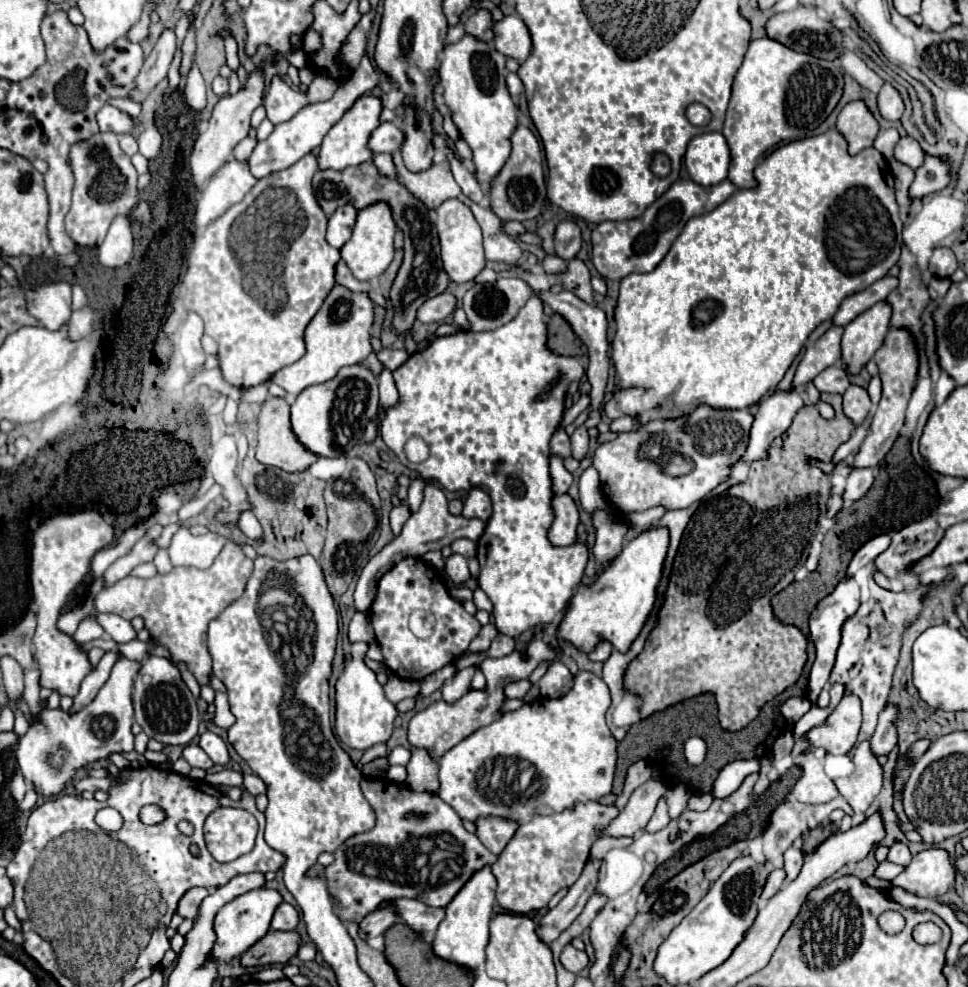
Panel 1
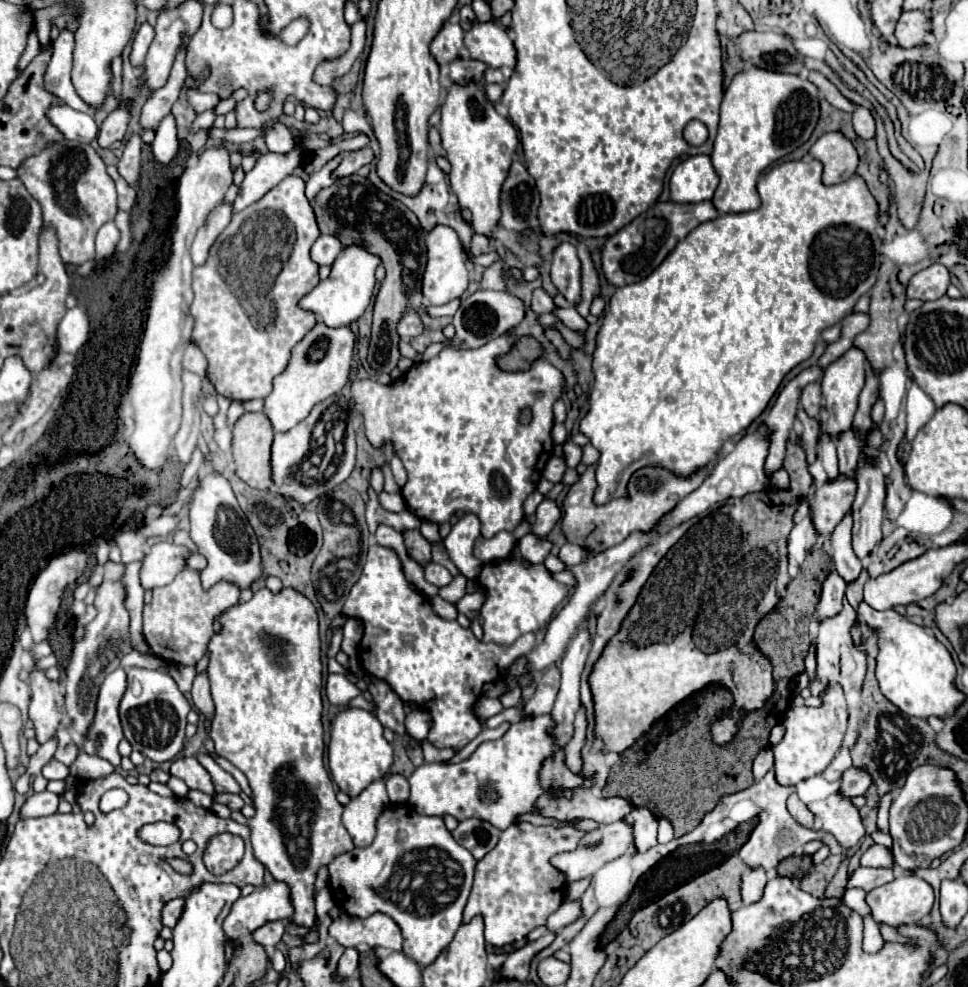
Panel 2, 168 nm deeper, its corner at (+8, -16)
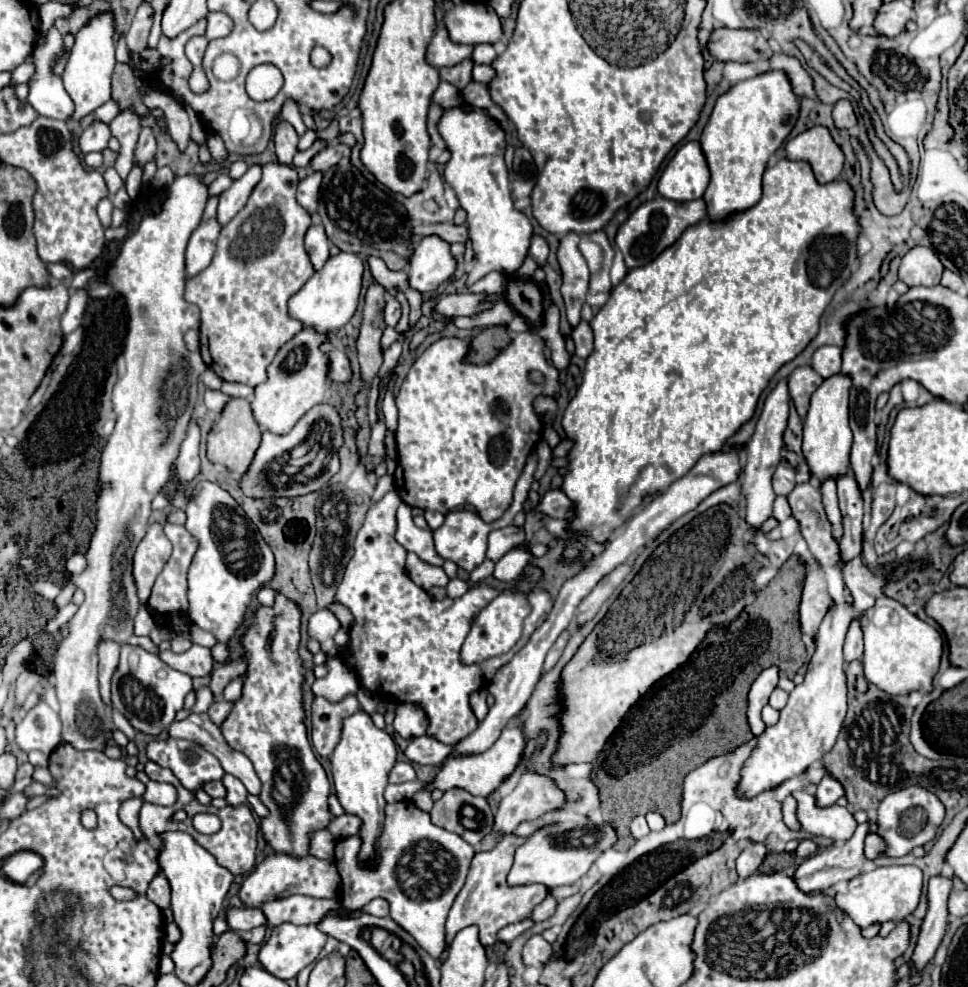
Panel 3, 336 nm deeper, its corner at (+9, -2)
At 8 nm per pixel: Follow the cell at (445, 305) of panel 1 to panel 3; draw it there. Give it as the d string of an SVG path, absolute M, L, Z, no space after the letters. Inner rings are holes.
M388 296L386 298L386 308L384 308L384 320L386 320L386 324L394 328L398 324L400 316L402 316L402 306L398 304L398 300L394 296Z

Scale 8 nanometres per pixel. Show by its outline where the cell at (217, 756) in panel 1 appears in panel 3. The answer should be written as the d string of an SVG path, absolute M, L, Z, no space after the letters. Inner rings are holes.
M226 774L226 776L222 778L222 782L224 782L226 790L228 790L226 800L228 800L228 804L230 804L230 806L238 806L238 804L244 804L244 802L246 802L248 792L246 792L244 784L242 784L242 782L240 782L236 776Z

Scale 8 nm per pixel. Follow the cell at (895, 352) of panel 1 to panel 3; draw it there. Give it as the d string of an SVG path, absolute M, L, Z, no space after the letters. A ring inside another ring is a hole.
M810 482L798 484L788 494L788 502L792 506L792 514L800 522L802 536L820 566L836 566L840 558L840 548L832 536L832 524L826 516L820 488L810 486Z

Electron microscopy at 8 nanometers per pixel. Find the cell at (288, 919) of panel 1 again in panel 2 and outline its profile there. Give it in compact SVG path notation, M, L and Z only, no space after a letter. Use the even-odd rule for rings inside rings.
M269 922L269 924L263 924L261 928L257 928L251 936L263 948L275 948L275 944L281 940L283 932L285 932L283 922Z

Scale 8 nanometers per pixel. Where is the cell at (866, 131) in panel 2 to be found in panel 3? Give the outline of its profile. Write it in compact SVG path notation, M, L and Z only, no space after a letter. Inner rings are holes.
M850 100L836 102L834 122L836 122L836 128L844 128L844 130L850 130L852 126L858 124L858 118L856 118L856 112L854 112L854 106Z

